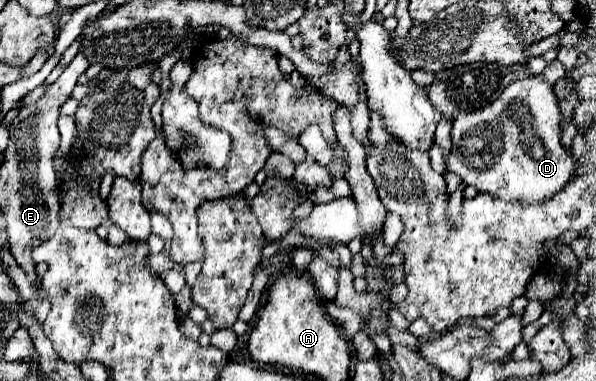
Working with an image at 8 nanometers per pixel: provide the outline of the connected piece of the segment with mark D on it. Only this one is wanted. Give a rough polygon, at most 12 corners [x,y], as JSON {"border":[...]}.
{"border":[[544,76],[458,114],[446,172],[504,200],[570,182]]}

